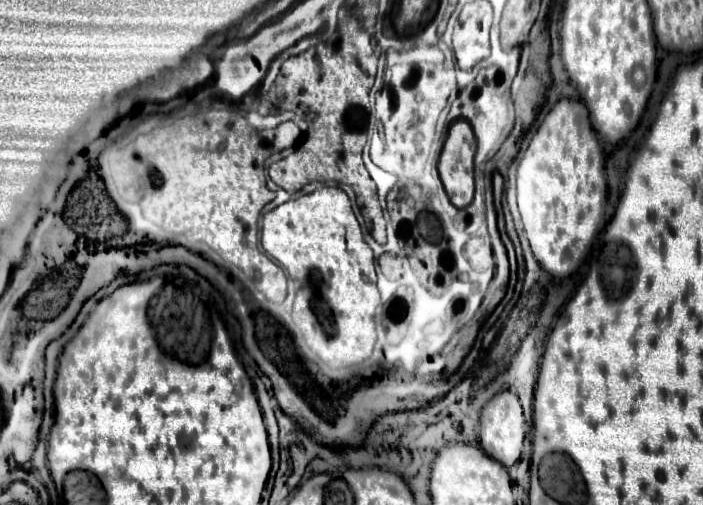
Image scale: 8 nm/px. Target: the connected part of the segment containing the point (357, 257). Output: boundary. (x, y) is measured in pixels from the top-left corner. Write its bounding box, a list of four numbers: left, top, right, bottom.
[260,186,380,368]

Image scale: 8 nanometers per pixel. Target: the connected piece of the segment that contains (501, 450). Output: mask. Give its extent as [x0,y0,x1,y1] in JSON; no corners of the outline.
[480,390,526,466]

